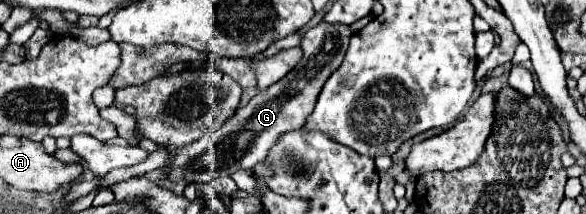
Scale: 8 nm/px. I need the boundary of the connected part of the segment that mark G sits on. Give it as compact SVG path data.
M320 21L316 27L308 29L302 37L302 51L304 51L304 57L302 61L296 65L296 69L292 69L284 79L280 79L278 83L274 83L272 87L260 91L256 97L252 97L252 101L246 105L246 107L240 107L236 115L232 115L220 129L216 131L210 131L206 133L202 139L182 147L178 153L176 153L176 161L166 167L168 173L170 173L170 179L172 181L180 181L180 179L186 179L188 183L210 183L214 181L216 177L222 177L222 175L232 175L236 173L238 169L252 169L258 161L262 161L268 153L268 149L276 143L276 139L286 133L286 131L292 131L296 127L302 127L302 123L308 119L308 115L314 111L314 105L316 105L316 99L324 87L324 83L328 81L328 77L340 67L340 63L344 61L344 55L348 51L348 43L350 43L350 37L352 37L352 29L350 25L342 25L342 23L324 23Z

